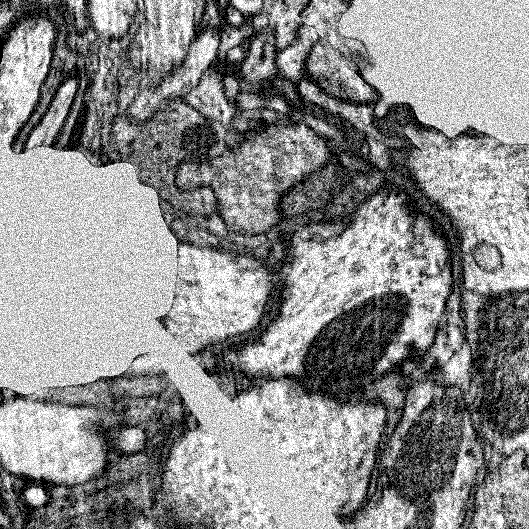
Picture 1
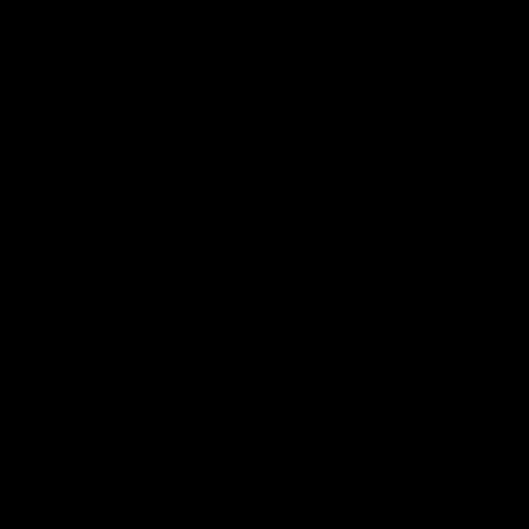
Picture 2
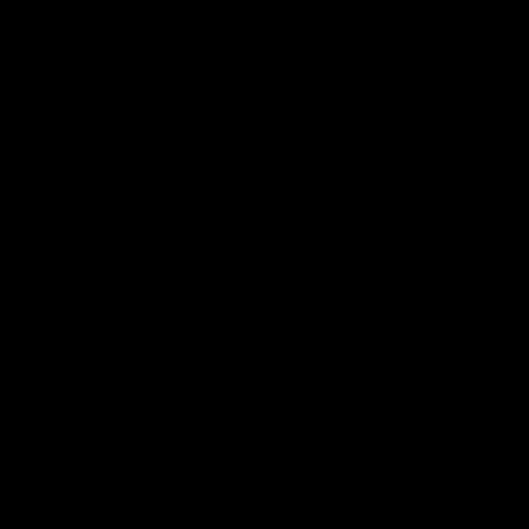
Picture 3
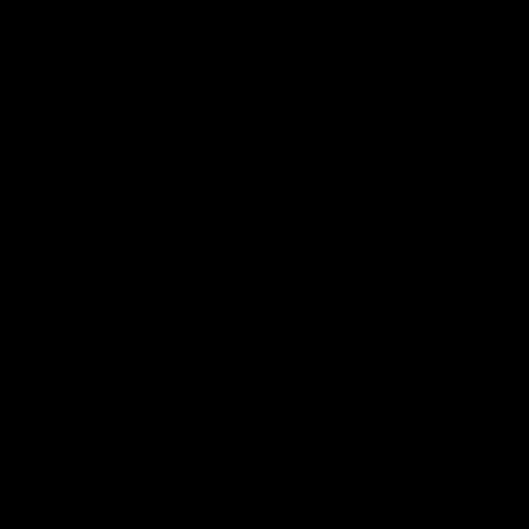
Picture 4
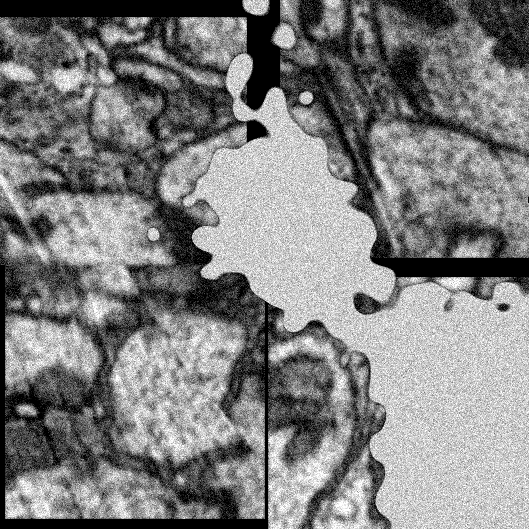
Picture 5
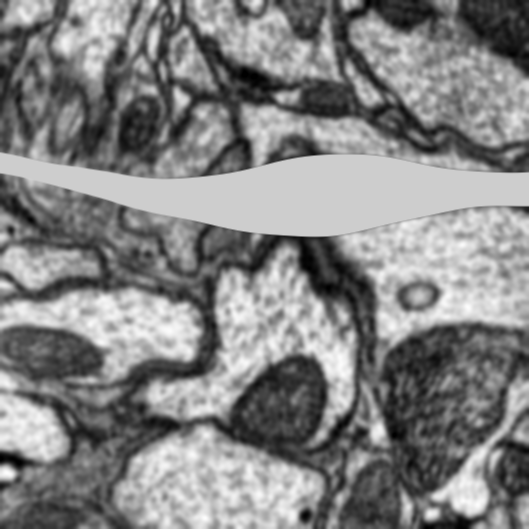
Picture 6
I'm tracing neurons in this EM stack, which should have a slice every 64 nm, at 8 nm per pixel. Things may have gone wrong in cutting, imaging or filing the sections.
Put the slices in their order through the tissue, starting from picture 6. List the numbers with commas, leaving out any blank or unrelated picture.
6, 1, 5

